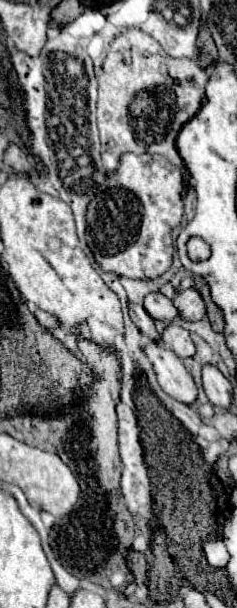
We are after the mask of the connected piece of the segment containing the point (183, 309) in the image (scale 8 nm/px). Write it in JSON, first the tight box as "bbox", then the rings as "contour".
{"bbox":[172,288,206,322],"contour":[[[194,288],[178,292],[172,302],[174,302],[174,306],[176,306],[176,310],[178,310],[178,314],[180,314],[182,320],[196,322],[196,320],[202,320],[204,314],[206,314],[204,302],[202,302],[200,294]]]}

